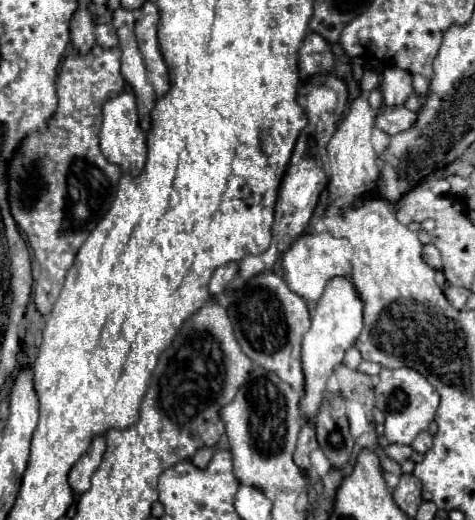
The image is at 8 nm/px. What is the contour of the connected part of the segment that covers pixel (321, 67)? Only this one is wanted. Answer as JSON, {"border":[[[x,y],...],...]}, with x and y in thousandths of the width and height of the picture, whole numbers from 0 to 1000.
{"border":[[[657,60],[644,67],[627,102],[627,129],[636,148],[661,140],[691,140],[703,133],[703,106],[695,98],[691,79],[678,67]]]}

